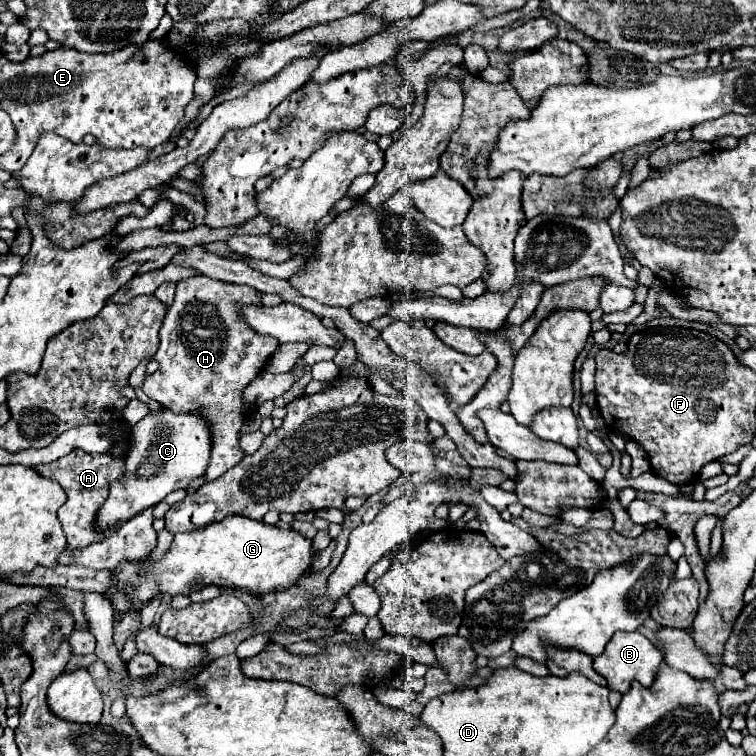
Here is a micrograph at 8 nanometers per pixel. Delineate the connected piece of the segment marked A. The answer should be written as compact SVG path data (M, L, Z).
M75 449L73 453L69 453L67 457L53 461L49 465L37 465L35 471L39 471L39 475L57 481L63 491L67 493L67 501L65 505L59 509L59 521L63 525L63 531L67 535L67 543L71 549L75 547L87 547L89 543L101 541L105 535L97 533L93 523L95 523L95 515L101 503L105 503L107 493L109 493L109 483L117 481L123 471L125 465L119 459L113 459L111 455L103 453L103 455L91 455L91 453L83 453L81 449Z

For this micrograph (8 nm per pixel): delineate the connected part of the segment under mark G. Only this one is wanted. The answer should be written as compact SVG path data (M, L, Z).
M231 515L225 517L219 523L211 523L207 527L189 531L189 533L177 533L171 547L165 551L165 555L157 561L143 563L143 561L123 561L111 571L111 591L109 591L109 601L113 609L119 613L135 613L141 611L145 605L151 603L155 595L191 595L207 585L217 585L217 587L237 587L243 589L251 595L263 595L269 591L283 591L289 585L293 585L303 573L309 571L311 563L315 559L311 541L303 539L299 533L291 529L277 529L273 525L267 525L263 521L249 521L243 515Z

